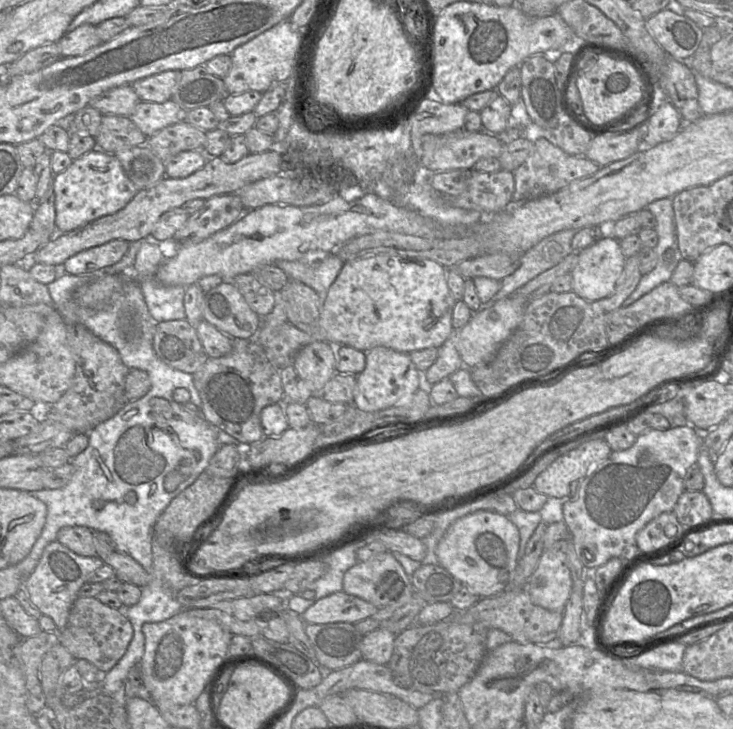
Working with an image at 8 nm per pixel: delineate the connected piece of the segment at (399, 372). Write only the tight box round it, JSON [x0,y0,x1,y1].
[353,347,423,412]

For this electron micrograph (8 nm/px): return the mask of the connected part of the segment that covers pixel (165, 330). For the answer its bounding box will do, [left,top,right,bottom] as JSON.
[153,319,209,374]

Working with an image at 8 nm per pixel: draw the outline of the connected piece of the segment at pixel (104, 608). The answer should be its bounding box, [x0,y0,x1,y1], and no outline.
[57,597,133,672]

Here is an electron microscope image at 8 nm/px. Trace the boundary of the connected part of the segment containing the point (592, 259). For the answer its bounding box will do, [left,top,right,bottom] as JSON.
[571,236,626,301]

